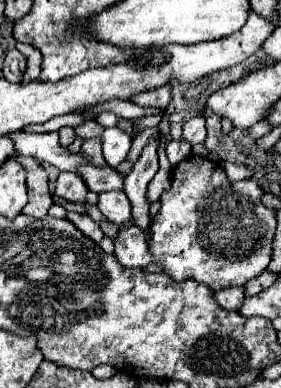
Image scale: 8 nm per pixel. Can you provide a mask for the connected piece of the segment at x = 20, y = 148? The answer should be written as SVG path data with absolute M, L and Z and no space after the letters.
M57 131L53 133L13 133L9 135L15 143L17 155L31 155L39 161L47 161L55 165L59 171L77 171L81 165L89 165L91 161L79 151L71 153L67 147L59 145L57 141Z

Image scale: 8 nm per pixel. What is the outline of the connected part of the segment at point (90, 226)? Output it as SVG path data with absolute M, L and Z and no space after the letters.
M67 213L67 219L81 231L85 233L89 239L93 239L95 243L99 243L103 239L103 231L101 227L89 217L89 215L81 215L81 213Z

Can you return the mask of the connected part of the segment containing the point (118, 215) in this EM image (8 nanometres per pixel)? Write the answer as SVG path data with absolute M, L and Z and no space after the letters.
M107 191L107 193L99 193L99 201L97 201L101 213L107 217L107 221L111 223L125 223L131 219L131 203L127 199L127 195L123 191Z

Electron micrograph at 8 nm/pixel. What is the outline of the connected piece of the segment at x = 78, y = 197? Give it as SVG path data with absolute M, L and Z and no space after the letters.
M61 173L57 179L57 189L55 195L71 201L71 203L83 203L85 195L87 195L87 187L85 181L79 173Z

